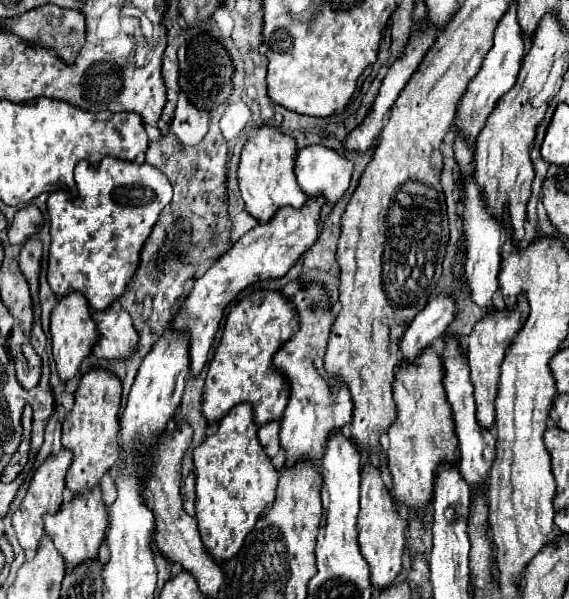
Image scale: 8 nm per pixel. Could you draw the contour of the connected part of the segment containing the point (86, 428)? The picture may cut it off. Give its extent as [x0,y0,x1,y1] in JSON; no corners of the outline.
[62,371,122,495]

